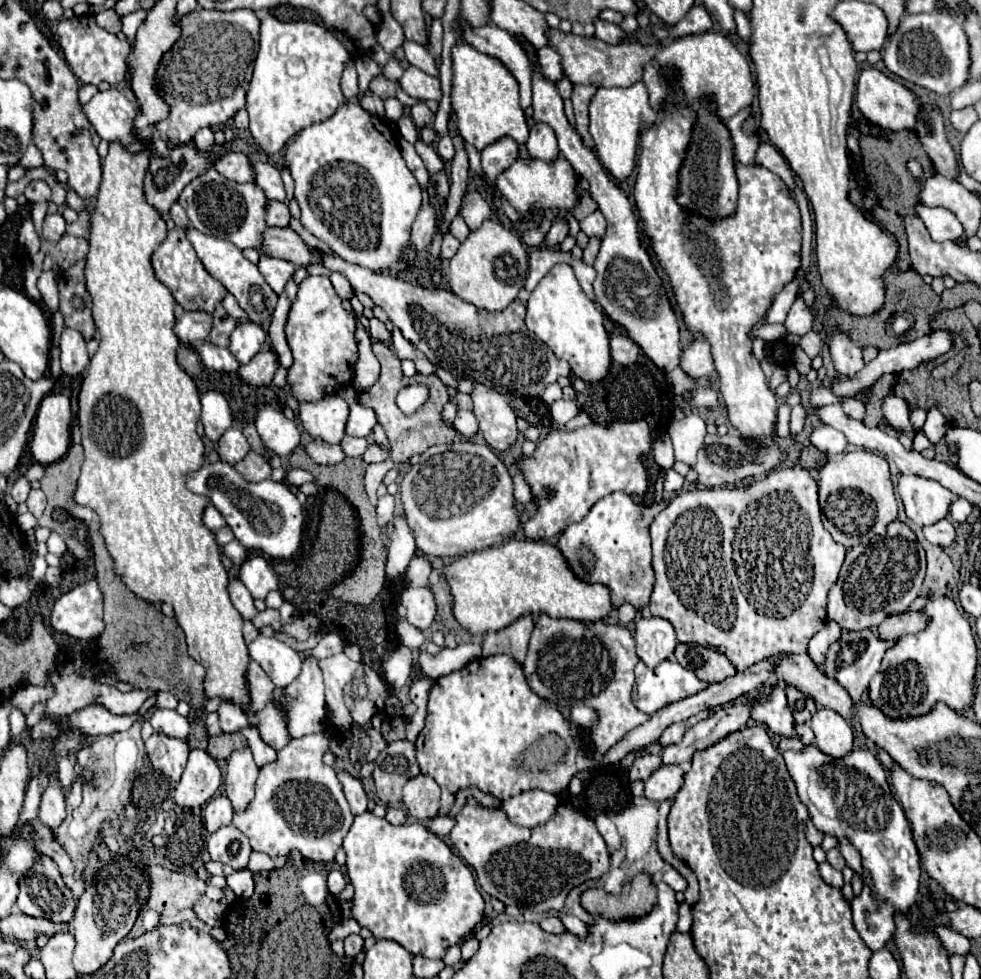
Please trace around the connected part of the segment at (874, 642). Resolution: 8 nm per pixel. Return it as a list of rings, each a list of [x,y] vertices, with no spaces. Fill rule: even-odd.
[[[862,629],[862,631],[846,631],[842,635],[842,639],[838,639],[836,643],[830,645],[824,663],[820,665],[820,669],[824,671],[824,675],[832,677],[838,685],[842,685],[850,697],[858,703],[860,695],[868,689],[868,683],[872,679],[872,675],[880,669],[880,661],[886,653],[888,647],[892,647],[894,641],[880,641],[872,629]],[[850,643],[858,643],[862,645],[862,651],[858,655],[858,659],[852,665],[846,667],[836,667],[838,663],[838,651],[842,645],[850,645]]]

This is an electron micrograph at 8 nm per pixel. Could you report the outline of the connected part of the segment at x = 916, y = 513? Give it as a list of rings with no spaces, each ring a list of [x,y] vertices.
[[[900,473],[896,489],[906,515],[920,527],[944,519],[948,515],[948,507],[960,499],[960,495],[942,487],[938,481],[904,473]]]

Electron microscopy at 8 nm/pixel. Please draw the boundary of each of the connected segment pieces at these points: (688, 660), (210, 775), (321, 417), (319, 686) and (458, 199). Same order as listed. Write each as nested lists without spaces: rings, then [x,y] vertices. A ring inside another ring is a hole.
[[[678,643],[674,657],[680,665],[692,669],[706,683],[718,683],[736,673],[734,665],[728,661],[728,657],[710,647]]]
[[[192,749],[182,779],[176,785],[174,801],[180,807],[200,807],[216,795],[220,783],[218,763],[204,749]]]
[[[326,393],[320,401],[302,401],[298,419],[308,435],[326,443],[340,443],[348,419],[348,403],[338,393]]]
[[[304,657],[302,673],[284,689],[280,703],[288,711],[288,731],[292,737],[324,731],[324,683],[316,657]]]
[[[452,113],[452,121],[450,121],[448,129],[450,129],[450,137],[454,141],[454,147],[456,147],[456,157],[450,163],[450,195],[448,195],[448,207],[442,213],[442,225],[446,225],[446,227],[458,215],[458,209],[462,205],[462,197],[464,197],[464,193],[468,189],[468,177],[470,177],[468,155],[466,155],[466,151],[462,147],[462,137],[458,135],[454,113]]]

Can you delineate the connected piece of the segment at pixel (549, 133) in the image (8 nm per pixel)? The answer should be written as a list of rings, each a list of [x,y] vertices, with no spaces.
[[[538,123],[536,127],[530,129],[530,139],[526,147],[532,157],[542,159],[542,161],[556,161],[556,157],[560,157],[556,133],[546,123]]]

